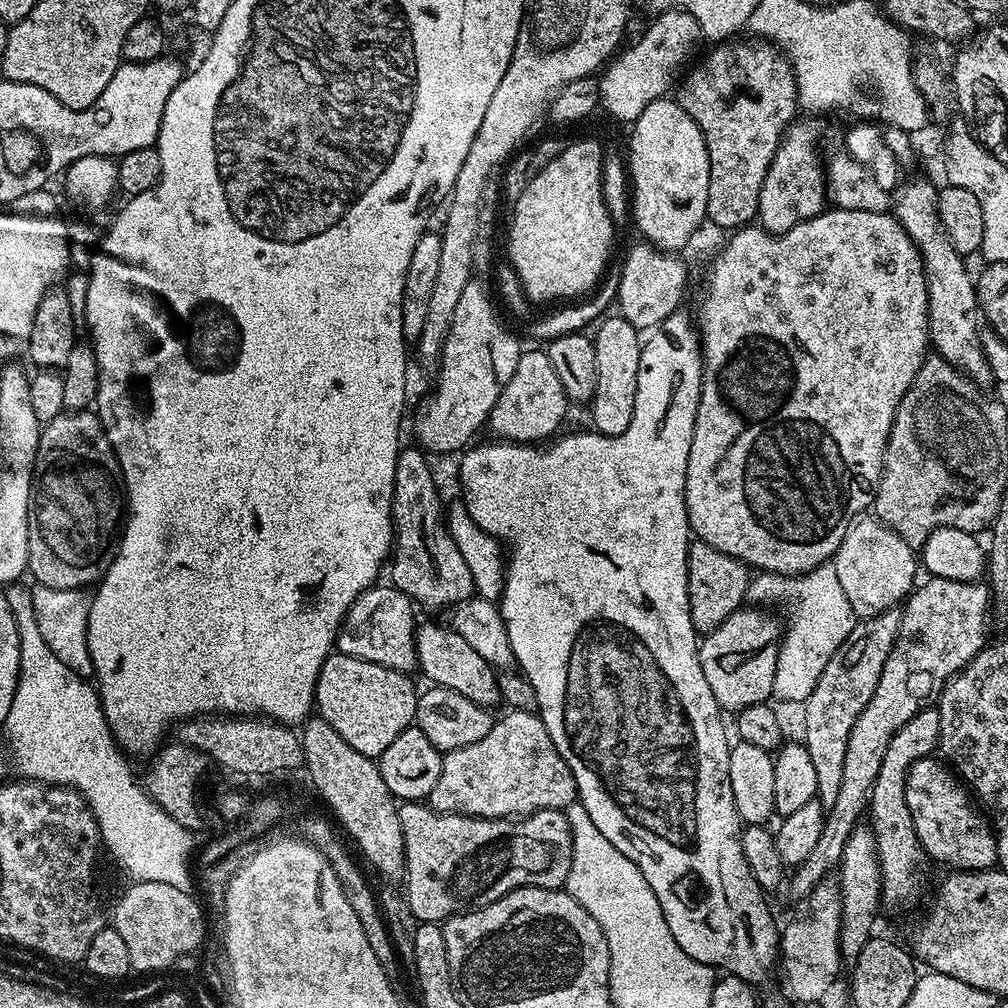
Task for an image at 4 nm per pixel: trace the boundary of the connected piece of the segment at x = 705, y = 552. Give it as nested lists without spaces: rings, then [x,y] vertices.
[[[693,539],[688,545],[688,601],[696,633],[707,634],[718,630],[726,617],[741,611],[749,581],[750,569],[747,564],[714,550],[706,542]]]

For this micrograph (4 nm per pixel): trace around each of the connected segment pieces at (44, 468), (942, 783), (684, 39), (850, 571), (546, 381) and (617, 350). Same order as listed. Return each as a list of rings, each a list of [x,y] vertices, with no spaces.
[[[65,411],[58,418],[54,418],[48,424],[43,425],[40,441],[38,442],[38,450],[36,451],[36,468],[32,472],[32,500],[28,504],[28,567],[27,571],[32,572],[32,580],[42,586],[50,586],[54,590],[84,590],[89,586],[95,585],[100,577],[104,575],[104,571],[114,562],[116,557],[116,549],[120,547],[120,538],[122,535],[122,521],[126,516],[126,496],[122,491],[122,484],[119,479],[107,476],[100,468],[95,468],[90,461],[84,457],[84,440],[80,436],[97,436],[103,437],[104,427],[99,416],[95,411],[88,412],[71,412]]]
[[[927,756],[914,762],[906,778],[906,806],[910,810],[920,846],[931,859],[933,856],[934,859],[949,864],[949,869],[987,872],[997,863],[993,825],[985,817],[985,821],[980,817],[979,807],[972,808],[973,797],[958,779],[957,773],[947,763],[937,760]]]
[[[667,9],[657,16],[659,18],[630,48],[625,47],[608,63],[602,96],[613,121],[633,123],[650,102],[665,97],[679,81],[688,56],[700,40],[700,27],[688,12]]]
[[[868,518],[857,519],[856,523],[849,528],[846,538],[840,543],[840,549],[836,551],[834,557],[834,571],[838,582],[842,585],[842,594],[846,594],[846,598],[850,602],[850,606],[854,610],[854,614],[858,618],[867,618],[874,616],[882,616],[885,611],[888,609],[895,609],[897,605],[901,603],[912,592],[914,585],[917,583],[918,578],[916,578],[916,568],[918,572],[918,556],[917,553],[909,547],[906,542],[902,542],[902,538],[898,538],[896,534],[889,528],[885,527],[884,524],[881,524],[879,520],[875,518],[869,518],[869,520],[864,520]]]
[[[521,351],[520,361],[510,378],[500,389],[500,397],[495,406],[492,407],[491,415],[487,421],[487,427],[492,427],[493,437],[499,438],[504,442],[540,442],[543,436],[548,436],[564,420],[564,415],[570,409],[568,395],[562,390],[562,382],[558,382],[558,373],[550,362],[547,351],[528,352]]]
[[[612,315],[601,319],[598,324],[600,329],[594,332],[598,374],[596,375],[596,394],[590,402],[591,427],[603,436],[617,436],[622,434],[622,430],[626,430],[626,426],[630,426],[630,418],[634,418],[634,398],[638,394],[640,377],[638,362],[642,347],[641,333],[630,322],[626,322],[623,316]]]

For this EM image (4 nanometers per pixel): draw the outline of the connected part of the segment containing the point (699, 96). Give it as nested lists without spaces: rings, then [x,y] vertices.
[[[760,42],[757,48],[716,52],[709,58],[708,64],[702,65],[697,72],[688,74],[689,72],[679,81],[674,99],[682,106],[682,110],[686,110],[686,114],[690,114],[698,130],[702,130],[702,138],[706,142],[710,158],[707,219],[713,220],[720,228],[736,230],[755,217],[760,186],[782,139],[782,131],[786,126],[784,123],[794,112],[797,113],[796,77],[791,63],[768,42]]]

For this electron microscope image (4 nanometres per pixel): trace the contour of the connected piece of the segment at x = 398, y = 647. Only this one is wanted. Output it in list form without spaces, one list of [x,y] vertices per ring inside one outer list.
[[[399,587],[367,588],[352,603],[340,626],[340,635],[336,637],[336,648],[348,656],[378,662],[390,670],[415,673],[418,668],[416,655],[416,629],[418,620],[412,617],[413,601]]]

